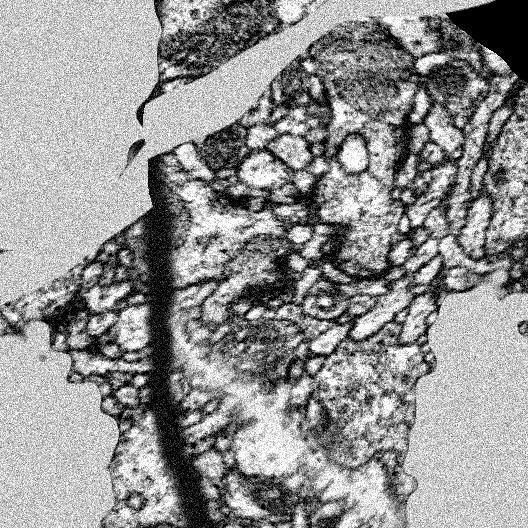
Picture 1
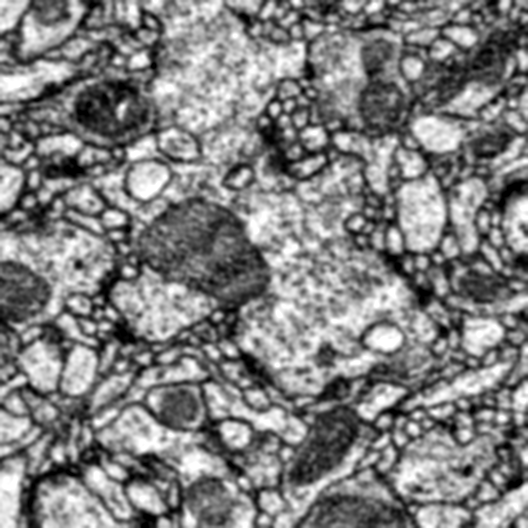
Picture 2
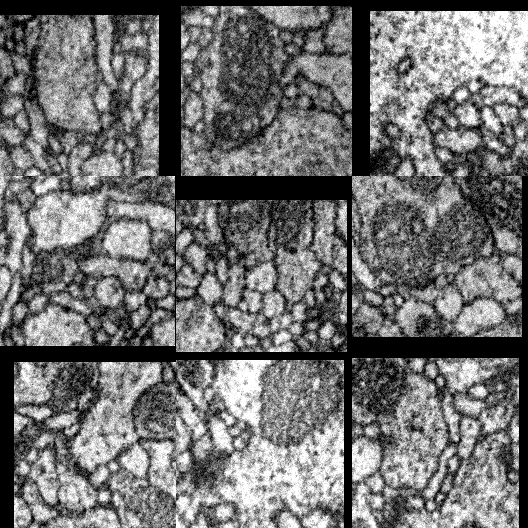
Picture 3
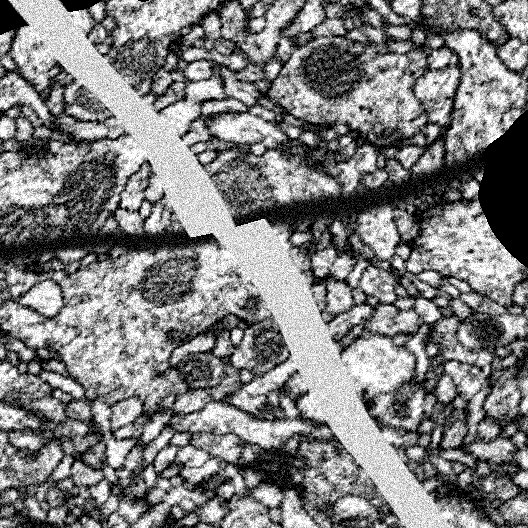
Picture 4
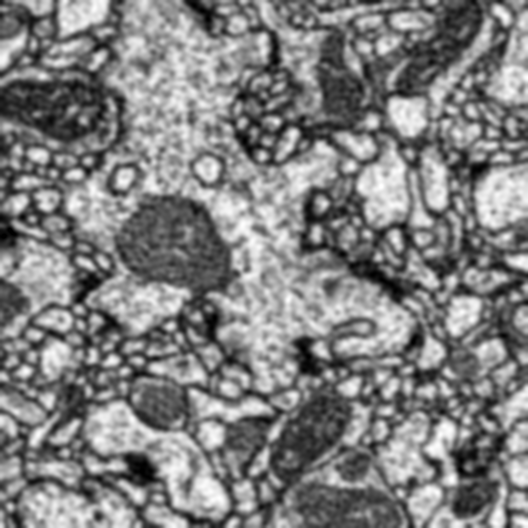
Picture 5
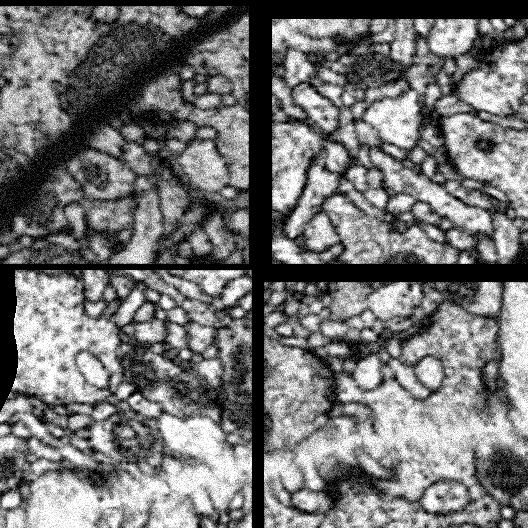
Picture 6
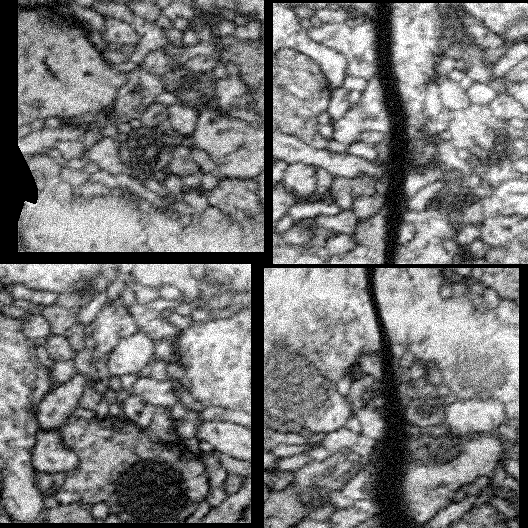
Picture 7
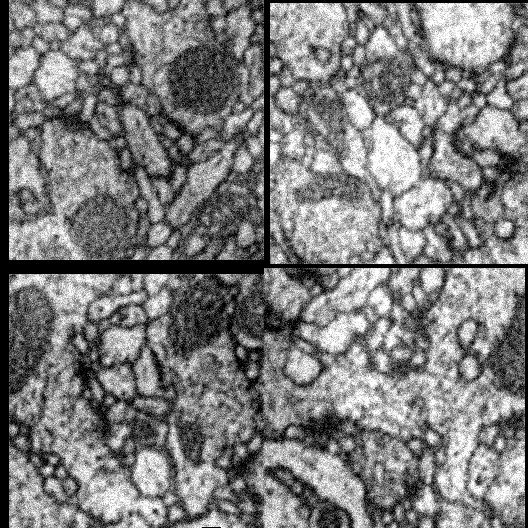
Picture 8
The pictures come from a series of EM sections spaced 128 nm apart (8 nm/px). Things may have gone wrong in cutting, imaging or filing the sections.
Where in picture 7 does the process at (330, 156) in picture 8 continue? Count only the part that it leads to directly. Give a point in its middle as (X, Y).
(230, 92)

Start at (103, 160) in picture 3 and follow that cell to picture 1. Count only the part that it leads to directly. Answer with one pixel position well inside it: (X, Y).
(136, 329)

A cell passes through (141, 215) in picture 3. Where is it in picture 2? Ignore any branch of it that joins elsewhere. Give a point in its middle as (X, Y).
(377, 153)

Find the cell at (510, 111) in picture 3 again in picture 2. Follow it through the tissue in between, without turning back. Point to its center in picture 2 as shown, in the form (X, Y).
(288, 90)

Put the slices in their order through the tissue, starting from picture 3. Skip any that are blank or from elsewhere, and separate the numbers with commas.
3, 5, 2, 6, 8, 7, 4, 1

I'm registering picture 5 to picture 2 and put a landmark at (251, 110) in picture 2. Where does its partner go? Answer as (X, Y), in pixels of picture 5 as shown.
(216, 105)

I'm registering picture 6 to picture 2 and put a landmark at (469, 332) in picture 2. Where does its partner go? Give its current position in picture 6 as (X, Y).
(398, 119)

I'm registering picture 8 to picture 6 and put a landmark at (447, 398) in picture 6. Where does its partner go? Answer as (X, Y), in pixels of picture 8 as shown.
(324, 388)

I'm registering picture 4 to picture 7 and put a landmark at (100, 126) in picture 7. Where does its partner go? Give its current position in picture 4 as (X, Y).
(522, 353)

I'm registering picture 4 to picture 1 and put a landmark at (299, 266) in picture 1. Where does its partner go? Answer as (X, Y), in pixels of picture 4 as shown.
(170, 322)

